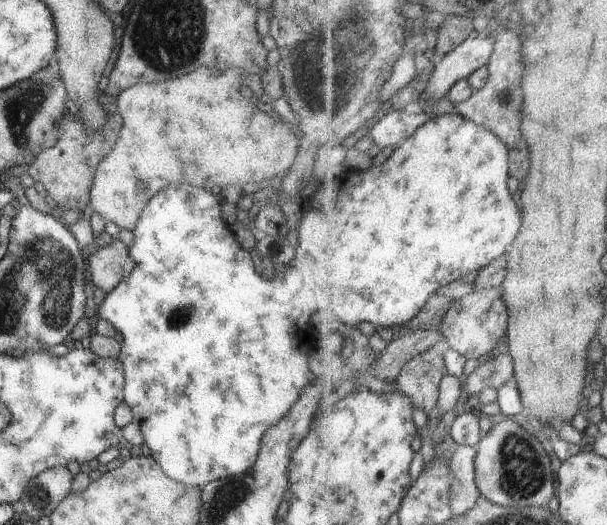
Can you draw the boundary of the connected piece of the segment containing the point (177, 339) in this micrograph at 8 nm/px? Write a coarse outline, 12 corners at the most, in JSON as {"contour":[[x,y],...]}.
{"contour":[[456,113],[330,162],[260,277],[169,184],[97,304],[168,478],[244,474],[317,317],[403,328],[506,255],[509,147]]}

